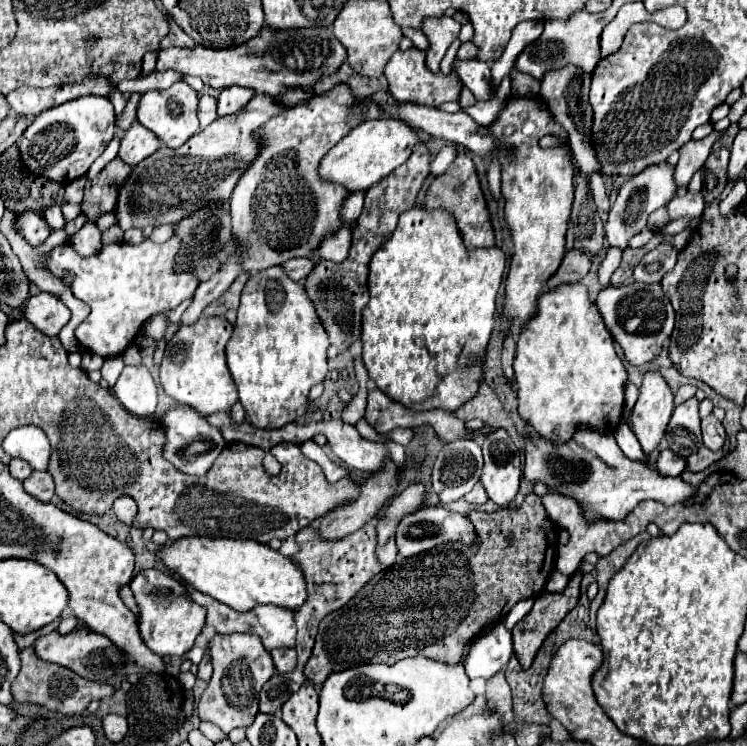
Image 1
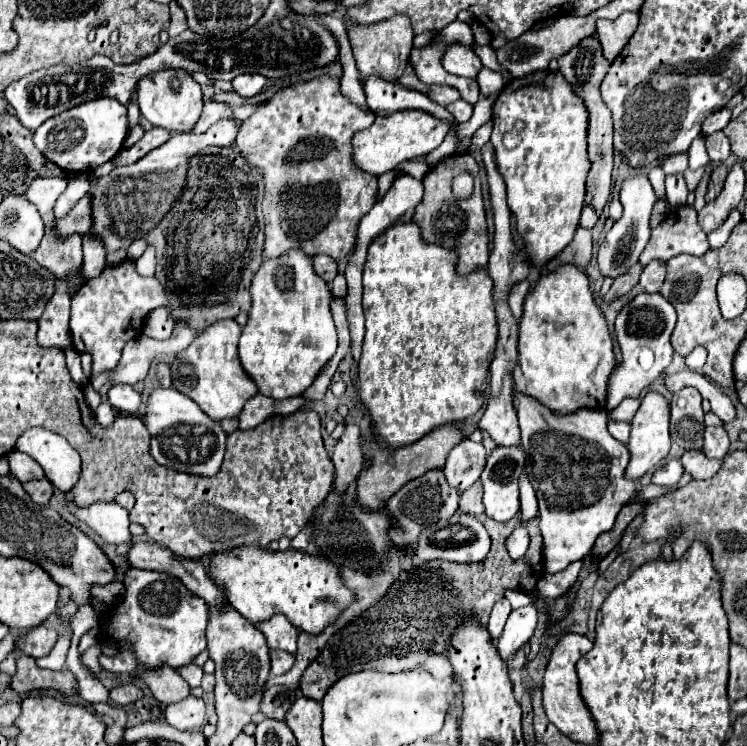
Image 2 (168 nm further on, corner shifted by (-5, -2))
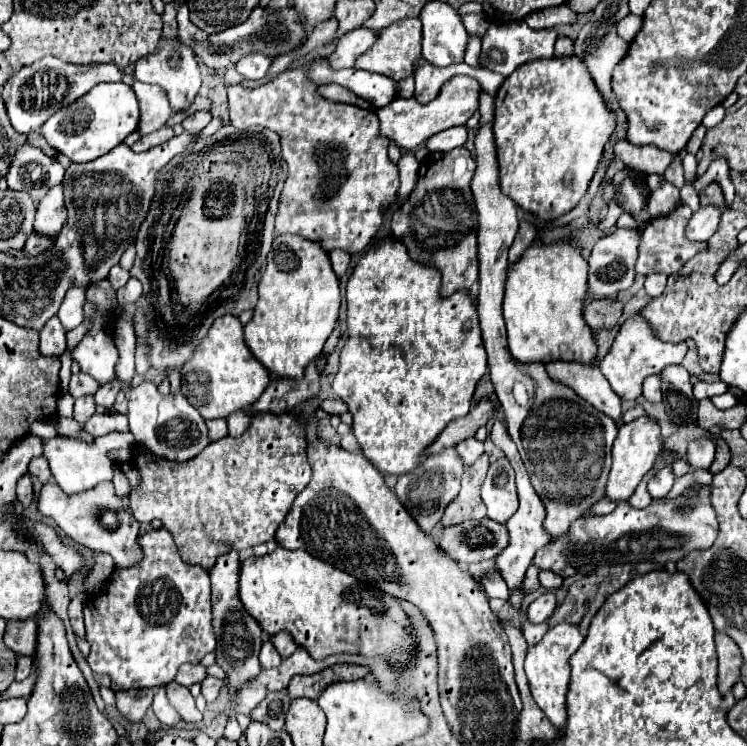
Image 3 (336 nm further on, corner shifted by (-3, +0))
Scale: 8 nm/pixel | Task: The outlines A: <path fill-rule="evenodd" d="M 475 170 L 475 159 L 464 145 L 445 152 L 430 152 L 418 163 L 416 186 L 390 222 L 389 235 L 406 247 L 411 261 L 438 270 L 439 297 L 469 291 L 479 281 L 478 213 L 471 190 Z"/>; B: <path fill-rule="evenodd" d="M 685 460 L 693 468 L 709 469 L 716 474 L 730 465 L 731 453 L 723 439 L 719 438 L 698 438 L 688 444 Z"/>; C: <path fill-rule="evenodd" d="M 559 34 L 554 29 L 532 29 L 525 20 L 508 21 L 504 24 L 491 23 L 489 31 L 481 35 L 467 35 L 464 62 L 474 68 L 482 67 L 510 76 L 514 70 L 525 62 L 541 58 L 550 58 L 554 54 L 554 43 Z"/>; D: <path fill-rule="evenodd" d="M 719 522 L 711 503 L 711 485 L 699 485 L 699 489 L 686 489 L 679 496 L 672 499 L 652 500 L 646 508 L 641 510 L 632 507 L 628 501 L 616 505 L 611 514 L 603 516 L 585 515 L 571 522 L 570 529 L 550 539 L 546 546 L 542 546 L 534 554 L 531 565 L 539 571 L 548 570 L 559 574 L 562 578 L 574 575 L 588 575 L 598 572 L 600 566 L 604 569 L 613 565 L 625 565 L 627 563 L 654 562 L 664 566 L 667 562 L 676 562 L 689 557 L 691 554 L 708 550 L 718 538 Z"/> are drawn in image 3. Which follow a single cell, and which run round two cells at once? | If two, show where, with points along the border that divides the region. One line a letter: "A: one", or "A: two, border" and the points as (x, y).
A: one
B: two, border (714, 438), (717, 449), (709, 468)
C: two, border (482, 36), (478, 57), (479, 66)
D: one

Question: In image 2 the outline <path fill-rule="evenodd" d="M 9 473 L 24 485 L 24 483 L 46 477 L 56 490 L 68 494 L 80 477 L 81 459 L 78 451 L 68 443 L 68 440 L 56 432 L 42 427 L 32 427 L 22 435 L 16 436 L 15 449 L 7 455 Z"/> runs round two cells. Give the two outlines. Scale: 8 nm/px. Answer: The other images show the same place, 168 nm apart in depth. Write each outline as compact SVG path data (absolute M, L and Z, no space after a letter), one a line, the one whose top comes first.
M32 427L16 436L15 449L28 454L44 469L56 490L68 494L80 477L81 459L68 440L56 432Z
M12 449L7 455L9 473L24 485L24 483L45 477L44 469L28 454Z

